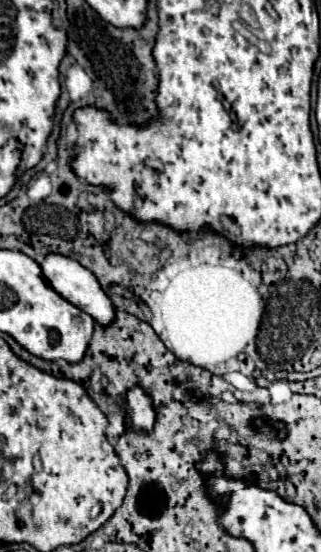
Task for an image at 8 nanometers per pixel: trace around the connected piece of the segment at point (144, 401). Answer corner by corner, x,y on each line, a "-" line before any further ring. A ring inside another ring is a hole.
134,387
132,391
128,391
126,403
130,407
128,415
126,415
126,423
134,423
134,427
142,427
144,431
150,431
150,427
154,425
154,407
150,407
150,397
146,395
146,391
142,391
142,387

